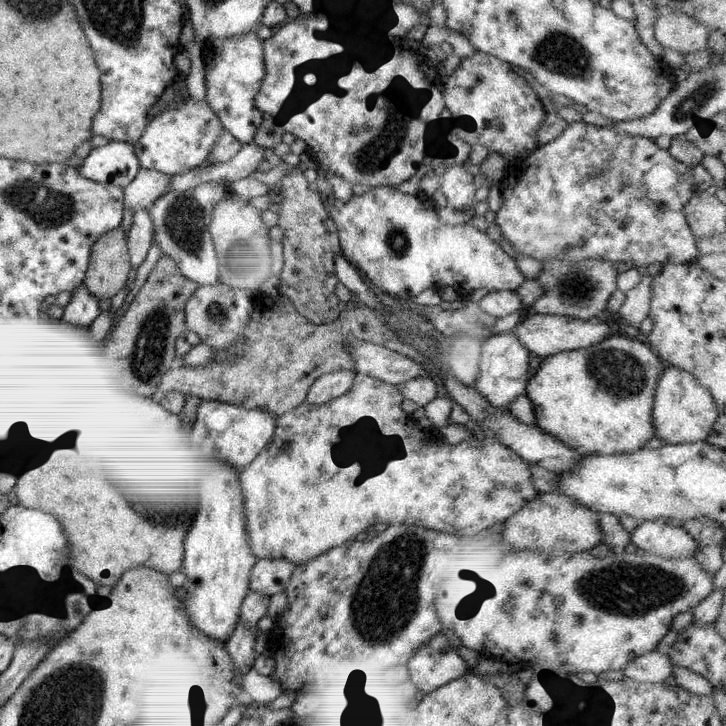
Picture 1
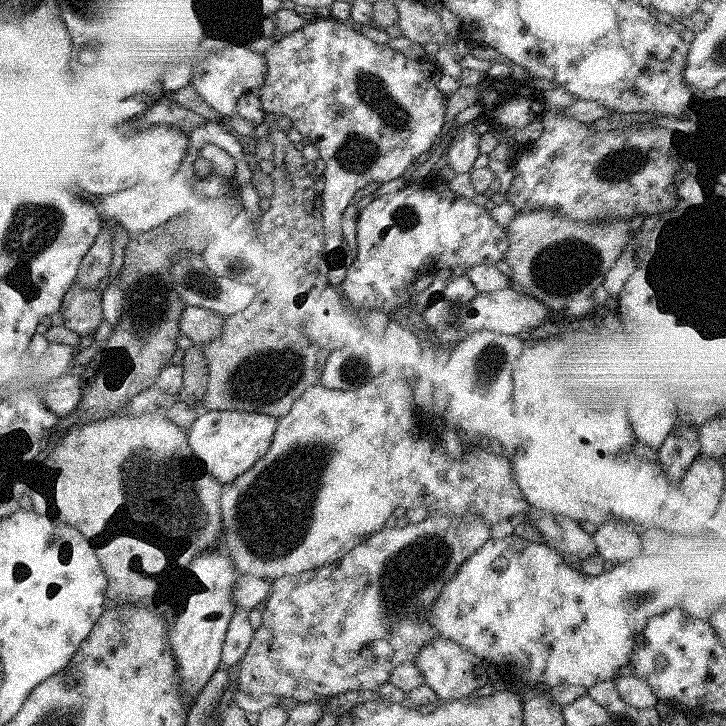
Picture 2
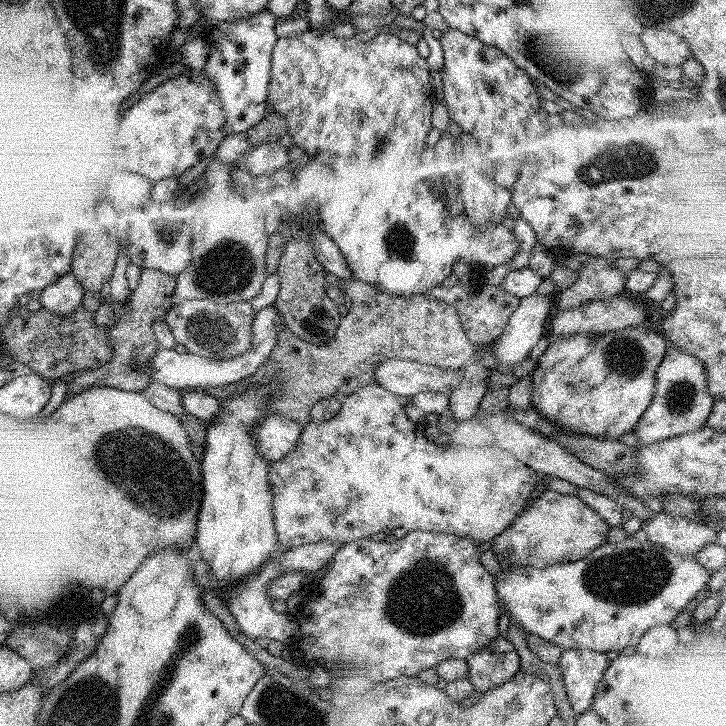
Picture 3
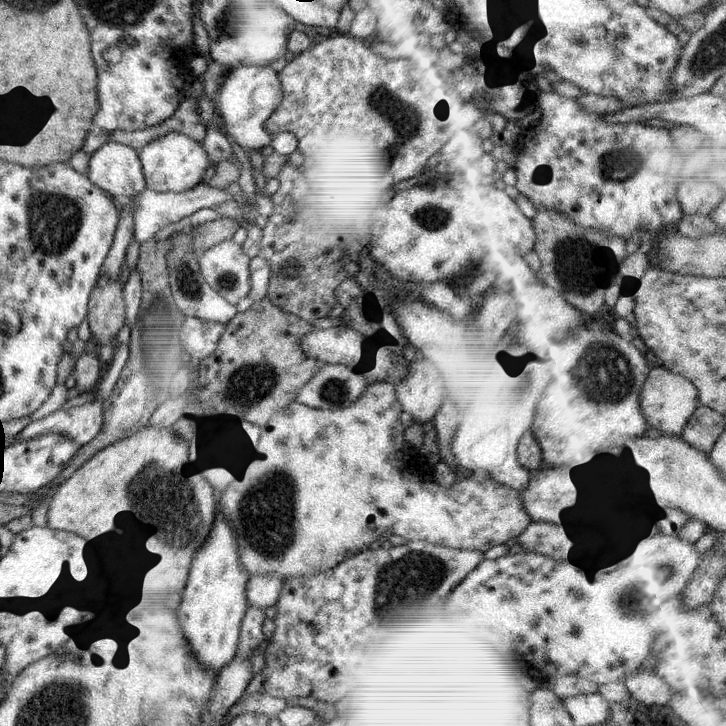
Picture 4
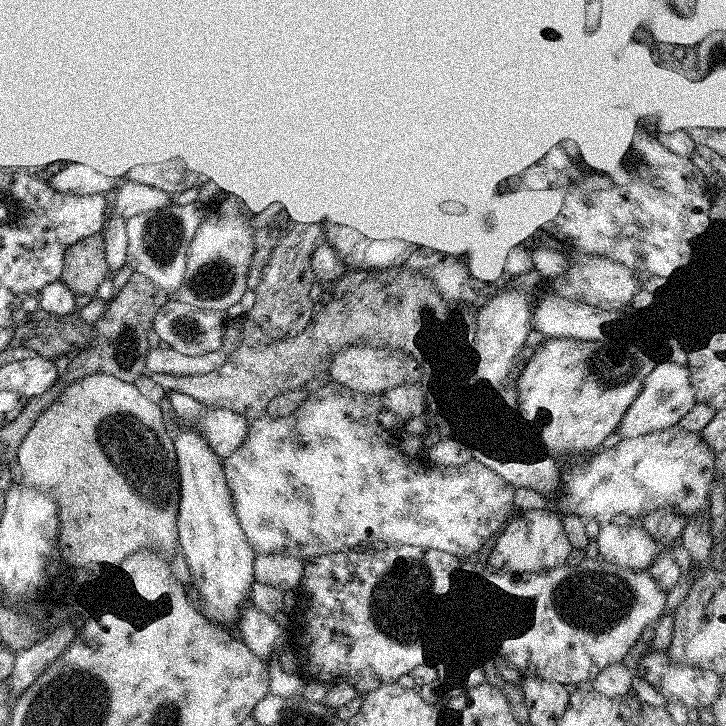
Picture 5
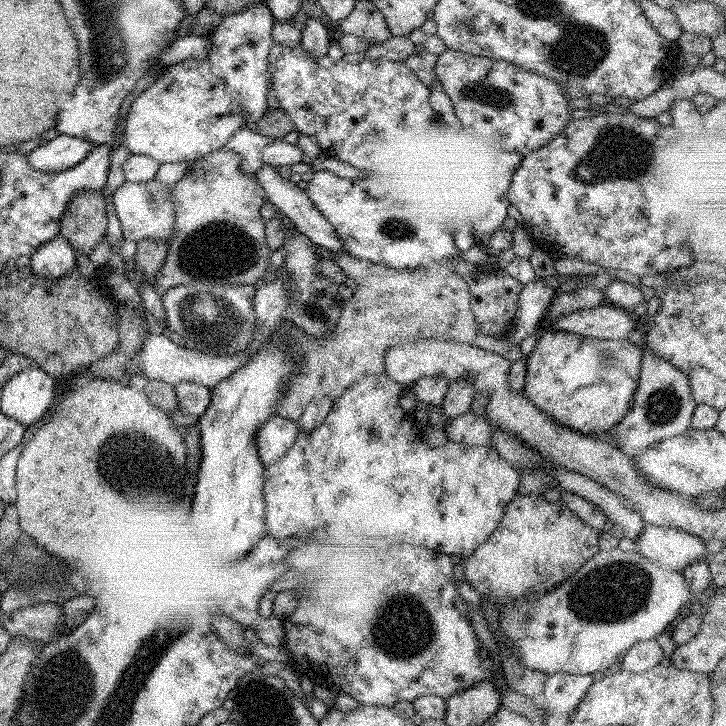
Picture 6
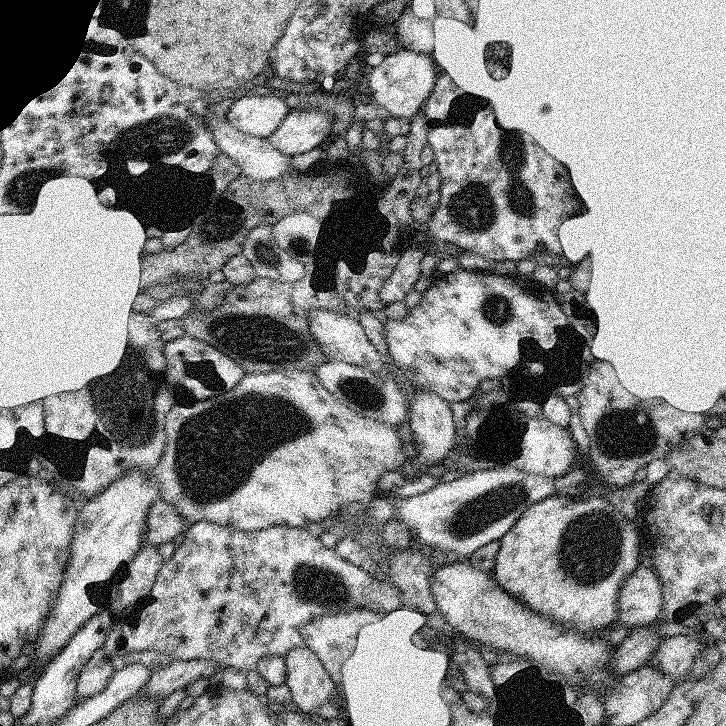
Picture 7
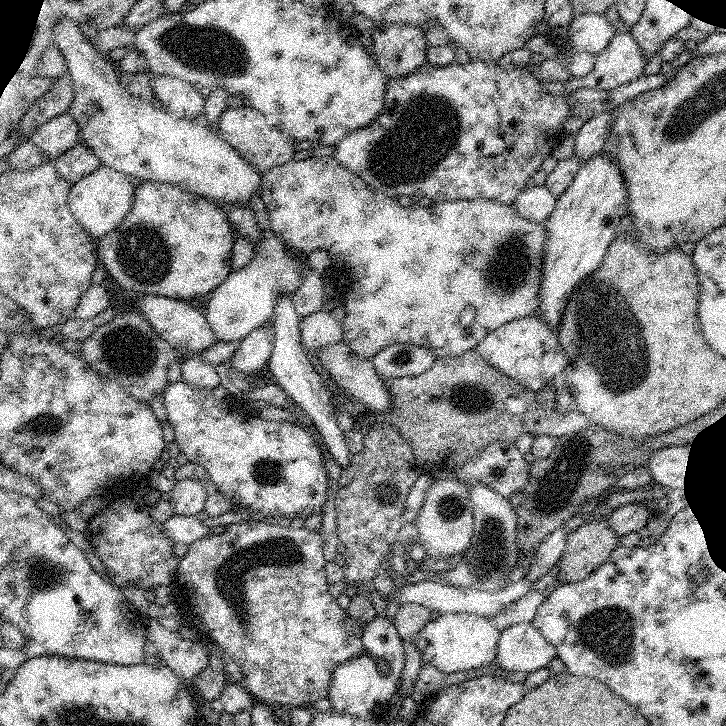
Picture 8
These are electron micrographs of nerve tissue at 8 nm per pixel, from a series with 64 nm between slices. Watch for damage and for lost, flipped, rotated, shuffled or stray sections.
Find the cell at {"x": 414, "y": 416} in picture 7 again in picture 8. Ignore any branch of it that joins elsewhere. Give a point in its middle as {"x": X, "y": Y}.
{"x": 319, "y": 329}

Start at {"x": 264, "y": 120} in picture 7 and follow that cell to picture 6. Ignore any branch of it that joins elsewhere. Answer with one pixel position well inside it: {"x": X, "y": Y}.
{"x": 57, "y": 156}

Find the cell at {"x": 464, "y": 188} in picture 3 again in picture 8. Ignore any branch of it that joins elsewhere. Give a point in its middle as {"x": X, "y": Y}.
{"x": 189, "y": 498}

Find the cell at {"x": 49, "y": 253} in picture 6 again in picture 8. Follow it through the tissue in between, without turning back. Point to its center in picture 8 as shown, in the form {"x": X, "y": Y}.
{"x": 634, "y": 517}

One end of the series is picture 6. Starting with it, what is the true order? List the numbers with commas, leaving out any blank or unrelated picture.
6, 3, 5, 1, 8, 4, 2, 7

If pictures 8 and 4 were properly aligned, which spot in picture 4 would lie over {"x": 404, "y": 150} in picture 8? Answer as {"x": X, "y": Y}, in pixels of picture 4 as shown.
{"x": 412, "y": 583}

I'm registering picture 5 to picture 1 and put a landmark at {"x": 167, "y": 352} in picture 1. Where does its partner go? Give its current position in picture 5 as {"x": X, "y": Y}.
{"x": 142, "y": 351}

